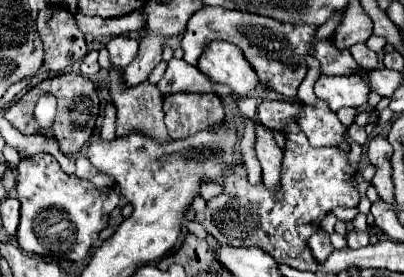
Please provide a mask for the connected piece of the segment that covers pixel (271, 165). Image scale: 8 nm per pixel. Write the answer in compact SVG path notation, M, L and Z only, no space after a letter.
M258 124L256 126L256 155L262 166L263 183L274 190L280 186L280 162L282 162L282 150L276 144L272 132Z

